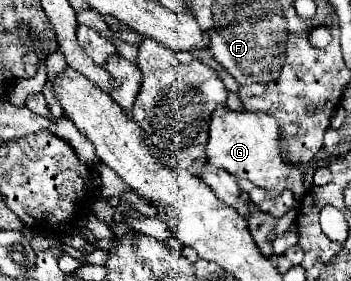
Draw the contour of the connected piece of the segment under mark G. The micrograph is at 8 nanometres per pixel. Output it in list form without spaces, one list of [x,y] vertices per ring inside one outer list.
[[[217,110],[209,122],[209,142],[207,160],[215,168],[221,168],[237,178],[245,178],[255,186],[269,190],[271,196],[281,196],[283,190],[291,190],[297,200],[305,196],[305,168],[287,164],[279,152],[279,132],[277,122],[263,112],[233,112]]]

